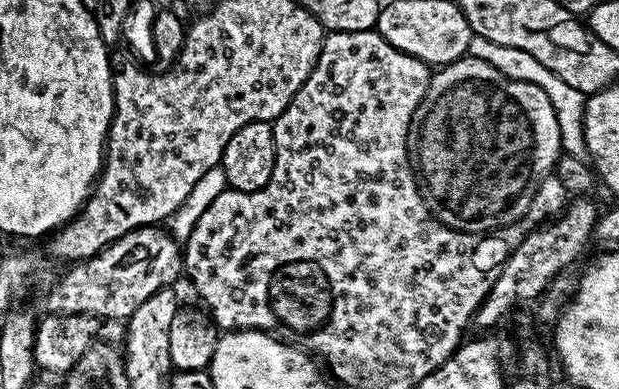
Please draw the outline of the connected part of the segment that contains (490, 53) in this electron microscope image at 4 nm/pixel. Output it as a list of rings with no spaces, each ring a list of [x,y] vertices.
[[[475,37],[469,44],[468,56],[475,59],[483,59],[483,63],[491,63],[495,71],[503,71],[510,79],[519,79],[527,83],[535,83],[543,91],[547,91],[547,99],[551,99],[551,107],[555,107],[555,119],[559,119],[559,135],[561,136],[561,148],[564,153],[571,155],[571,159],[579,159],[588,162],[590,160],[587,139],[585,138],[585,103],[586,94],[575,91],[568,83],[563,83],[559,75],[547,71],[539,59],[527,55],[527,51],[519,51],[519,47],[502,47],[500,43],[491,43],[491,39]]]

